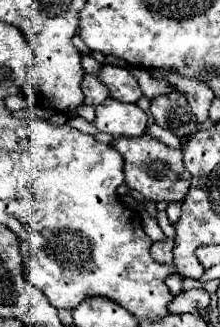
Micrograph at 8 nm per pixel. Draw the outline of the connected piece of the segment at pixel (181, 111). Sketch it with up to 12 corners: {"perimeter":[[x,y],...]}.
{"perimeter":[[179,92],[153,98],[151,114],[179,138],[197,118]]}

